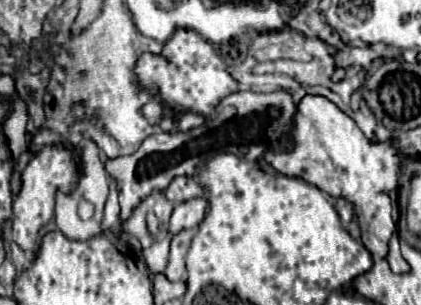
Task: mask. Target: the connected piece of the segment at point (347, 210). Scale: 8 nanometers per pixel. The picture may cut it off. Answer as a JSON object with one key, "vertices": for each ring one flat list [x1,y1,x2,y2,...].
{"vertices":[[337,199,335,207,337,207,337,213,339,213,339,217,341,217,341,223,343,223,343,225,349,225,349,221,355,217,353,205,351,205,349,201,345,201,345,199]]}

